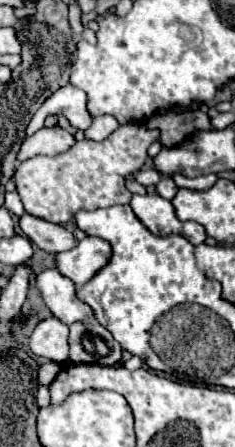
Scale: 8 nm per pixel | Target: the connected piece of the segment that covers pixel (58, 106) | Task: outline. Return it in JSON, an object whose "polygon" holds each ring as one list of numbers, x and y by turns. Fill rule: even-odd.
{"polygon":[[71,84,59,88,53,96,49,96,43,102,43,106,33,114,25,134,33,136,39,128,43,128,43,120,49,114,57,114,57,116,63,114,63,116,67,116,67,120,75,128,81,128,81,130,87,130,91,126,91,122,93,122,93,118,89,116,89,110,87,110,87,96,85,96,85,92,81,92,79,88,73,88]]}

